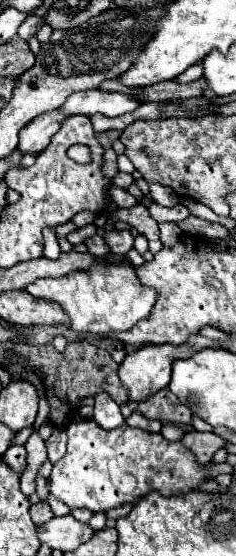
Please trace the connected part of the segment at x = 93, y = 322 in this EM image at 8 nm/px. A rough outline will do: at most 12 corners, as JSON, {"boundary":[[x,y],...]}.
{"boundary":[[128,262],[26,288],[58,302],[74,332],[130,330],[158,292]]}

